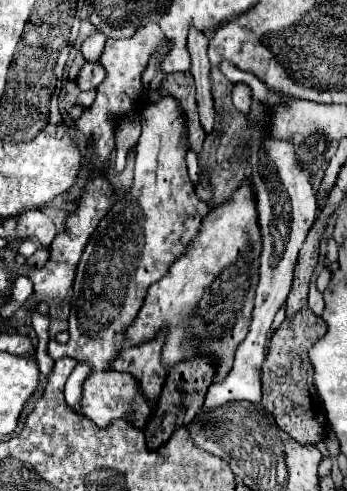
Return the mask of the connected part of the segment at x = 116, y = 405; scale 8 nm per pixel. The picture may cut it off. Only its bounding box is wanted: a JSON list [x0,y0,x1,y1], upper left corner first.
[81,370,153,430]

